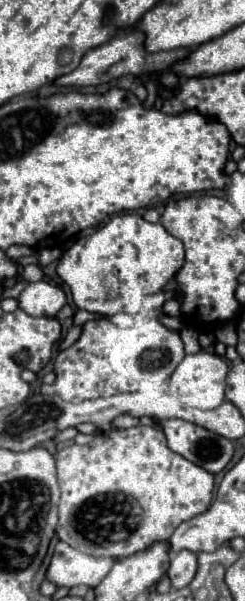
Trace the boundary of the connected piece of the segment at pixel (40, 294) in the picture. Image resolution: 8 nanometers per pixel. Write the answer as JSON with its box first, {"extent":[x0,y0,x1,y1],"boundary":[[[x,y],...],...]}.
{"extent":[19,282,67,316],"boundary":[[[31,282],[19,296],[19,308],[31,316],[55,316],[67,304],[67,296],[59,286],[49,282]]]}

